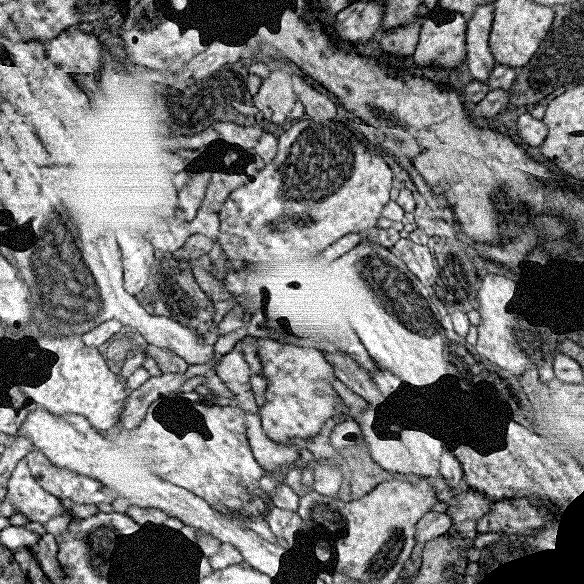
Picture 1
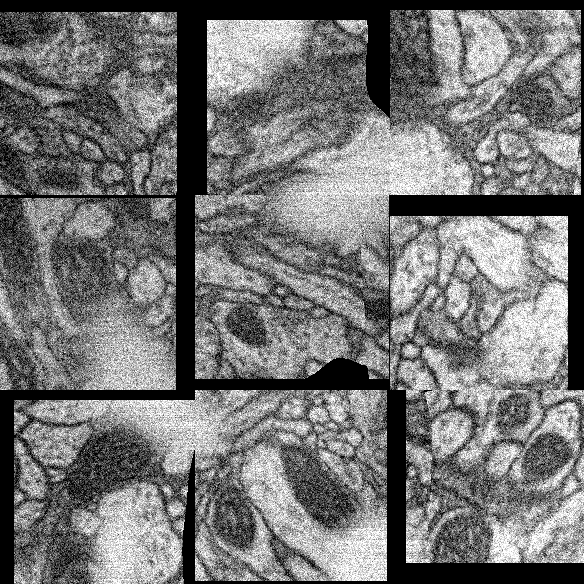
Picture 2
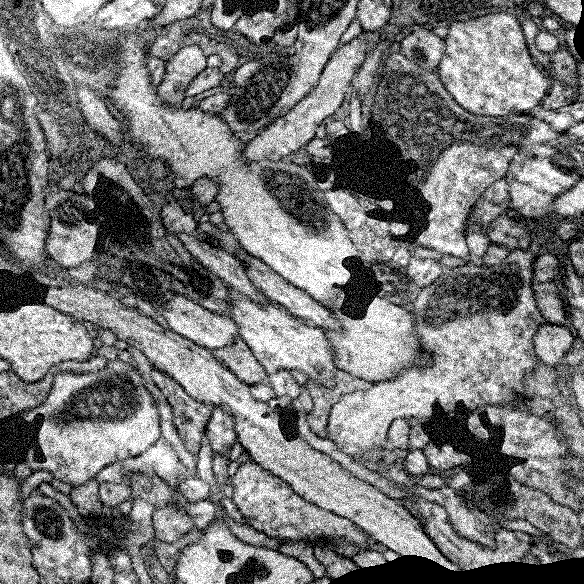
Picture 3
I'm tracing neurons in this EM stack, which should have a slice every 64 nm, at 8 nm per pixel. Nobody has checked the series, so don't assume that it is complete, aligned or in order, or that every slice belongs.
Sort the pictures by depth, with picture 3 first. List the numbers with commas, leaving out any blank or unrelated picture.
3, 2, 1

